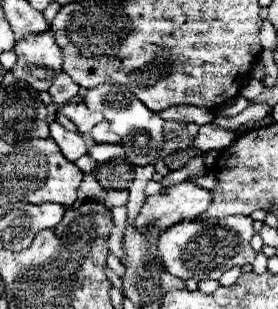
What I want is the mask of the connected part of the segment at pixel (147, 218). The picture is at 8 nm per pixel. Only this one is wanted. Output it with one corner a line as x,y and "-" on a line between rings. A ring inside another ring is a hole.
182,181
162,189
152,197
146,197
136,217
136,229
146,233
146,225
154,225
164,231
180,221
194,221
202,211
208,209
210,203
210,191
198,187
192,181

